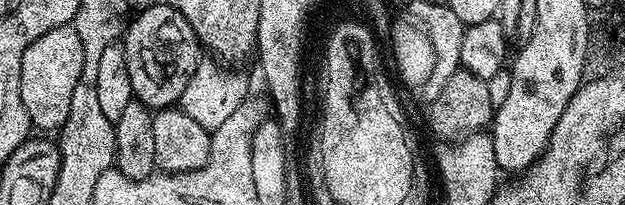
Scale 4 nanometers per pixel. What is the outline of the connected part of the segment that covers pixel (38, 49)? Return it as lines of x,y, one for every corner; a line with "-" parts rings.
72,25
50,29
50,33
42,33
38,41
34,41
22,53
22,105
28,114
28,122
37,132
59,132
70,112
70,101
73,100
74,89
82,75
83,51
81,38

